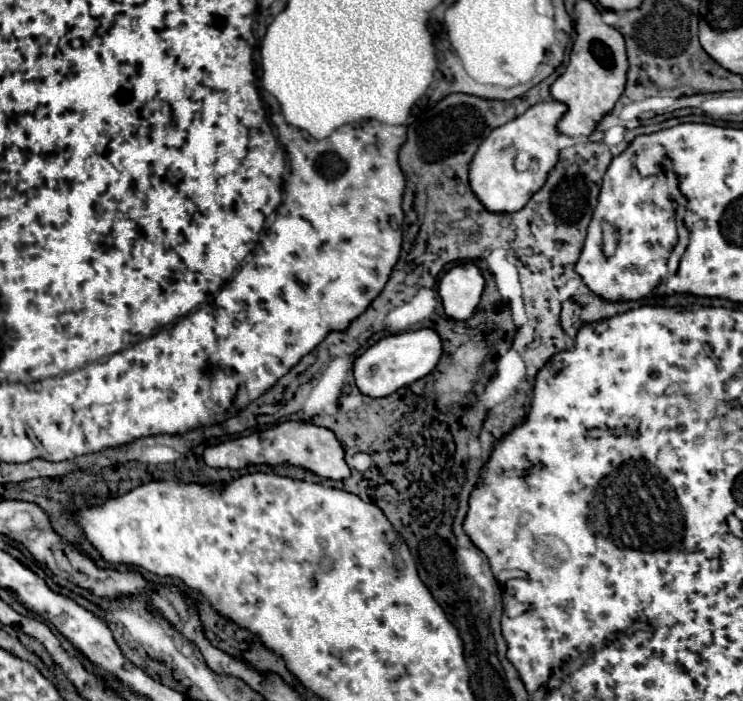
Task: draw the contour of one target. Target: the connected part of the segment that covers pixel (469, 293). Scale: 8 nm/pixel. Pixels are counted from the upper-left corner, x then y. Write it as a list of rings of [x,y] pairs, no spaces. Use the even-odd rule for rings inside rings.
[[[472,263],[454,265],[442,275],[438,283],[438,295],[442,299],[444,311],[456,321],[466,321],[472,317],[482,291],[484,277]]]

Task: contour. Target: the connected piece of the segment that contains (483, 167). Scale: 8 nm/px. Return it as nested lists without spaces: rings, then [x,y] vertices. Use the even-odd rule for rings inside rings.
[[[560,101],[536,103],[514,121],[496,127],[478,147],[470,161],[470,189],[480,203],[492,213],[520,211],[526,201],[544,185],[546,173],[558,161],[558,131],[556,123],[566,113]]]

